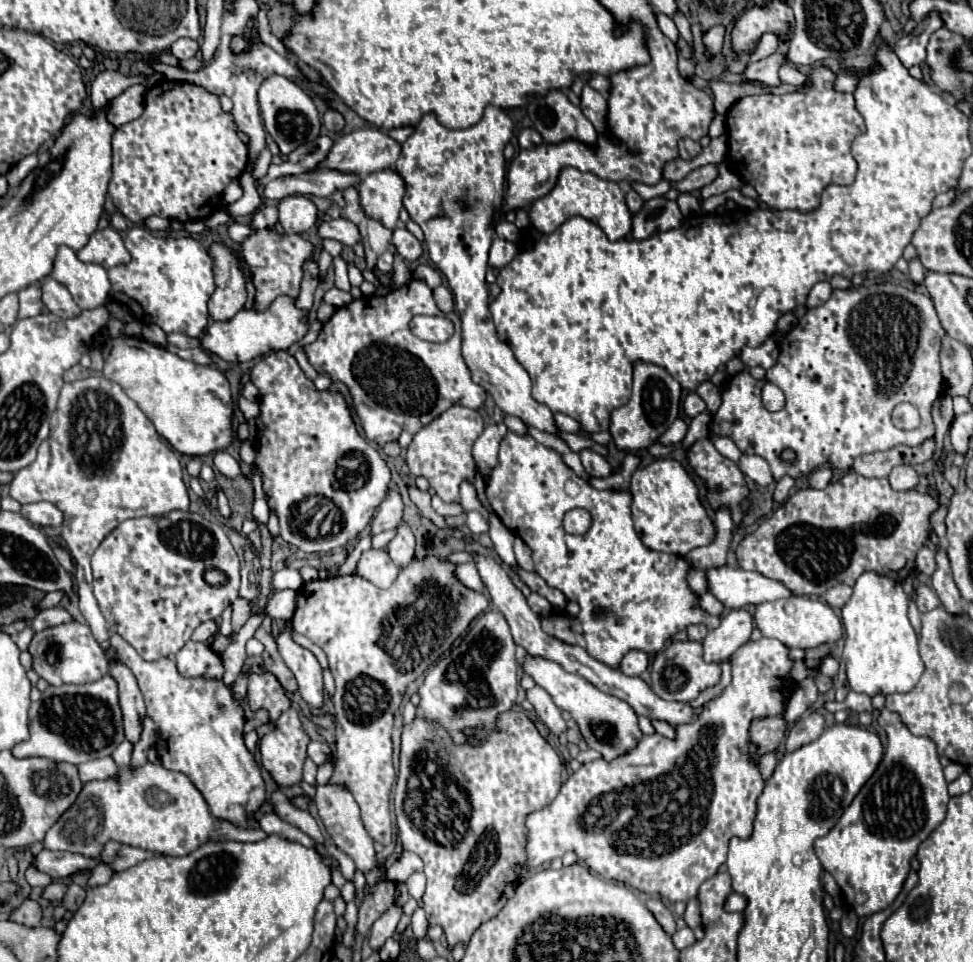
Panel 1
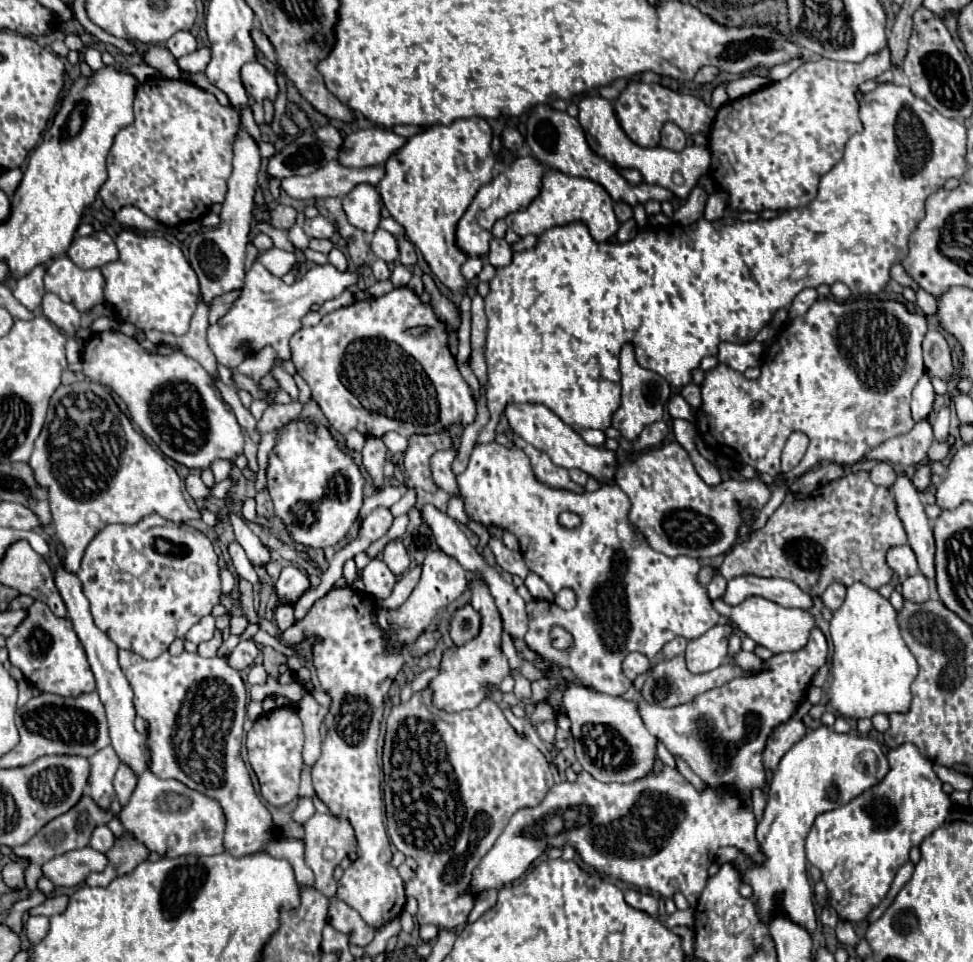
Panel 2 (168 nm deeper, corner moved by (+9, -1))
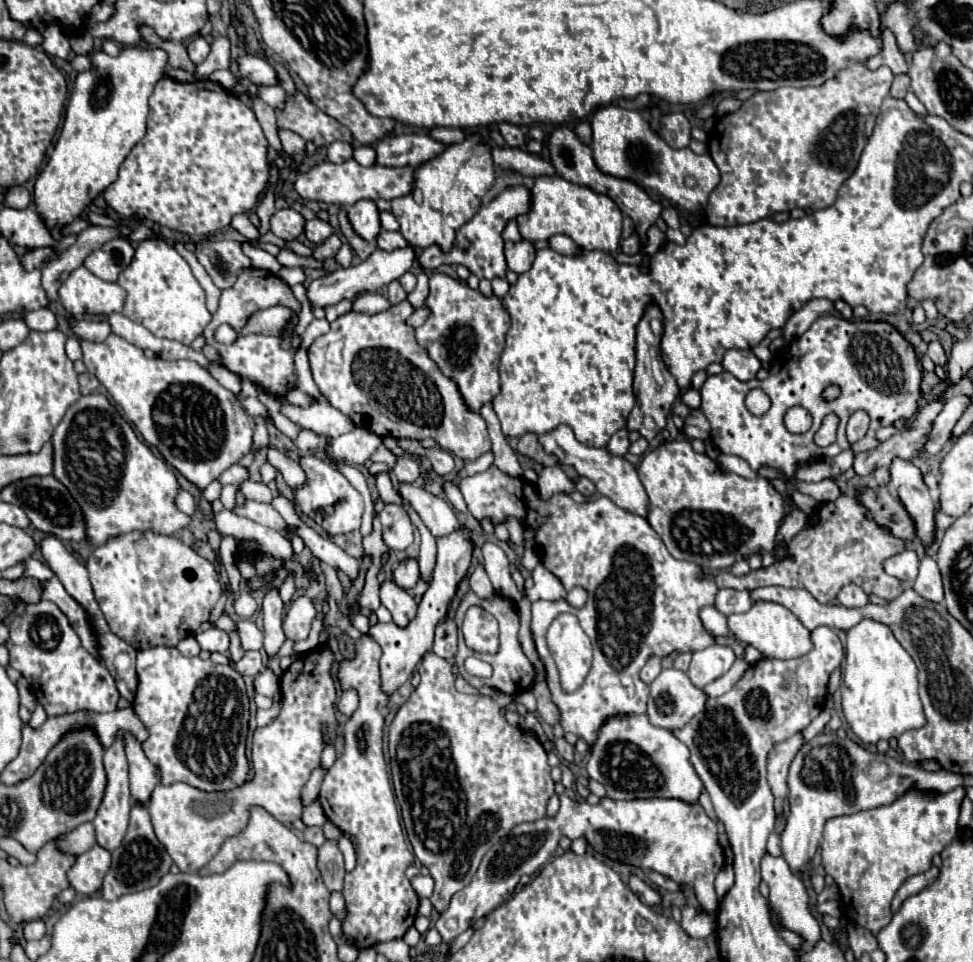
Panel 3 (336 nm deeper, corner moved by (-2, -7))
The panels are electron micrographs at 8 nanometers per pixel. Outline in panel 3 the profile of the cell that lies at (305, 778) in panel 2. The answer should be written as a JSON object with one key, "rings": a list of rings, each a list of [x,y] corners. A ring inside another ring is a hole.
{"rings":[[[320,801],[310,803],[310,805],[302,811],[302,823],[308,825],[308,827],[312,827],[312,825],[322,827],[322,825],[326,823],[326,817],[324,817],[324,811],[322,811],[322,807],[320,807]]]}

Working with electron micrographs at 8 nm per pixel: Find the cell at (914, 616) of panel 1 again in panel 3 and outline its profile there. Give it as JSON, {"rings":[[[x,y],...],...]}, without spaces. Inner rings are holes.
{"rings":[[[840,495],[834,503],[822,503],[818,511],[810,517],[810,523],[802,533],[798,533],[790,543],[790,559],[778,561],[768,569],[750,571],[744,577],[734,577],[728,571],[714,575],[714,581],[720,589],[756,589],[764,585],[780,585],[810,591],[816,601],[830,603],[836,599],[842,585],[856,583],[866,593],[874,593],[882,599],[896,599],[902,593],[900,581],[884,573],[884,559],[900,553],[904,543],[896,537],[890,537],[874,521],[866,519],[866,511],[856,499],[856,495]]]}

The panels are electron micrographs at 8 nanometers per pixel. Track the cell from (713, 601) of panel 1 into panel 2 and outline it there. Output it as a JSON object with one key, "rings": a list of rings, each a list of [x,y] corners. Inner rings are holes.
{"rings":[[[749,597],[735,607],[729,607],[721,599],[715,599],[713,607],[715,607],[717,613],[729,617],[731,623],[735,623],[743,633],[747,633],[757,645],[763,645],[763,647],[771,649],[773,653],[803,649],[809,641],[809,635],[811,635],[813,627],[817,627],[815,617],[809,611],[787,609],[787,607],[781,607],[781,605],[777,605],[769,599],[763,599],[763,597]]]}

